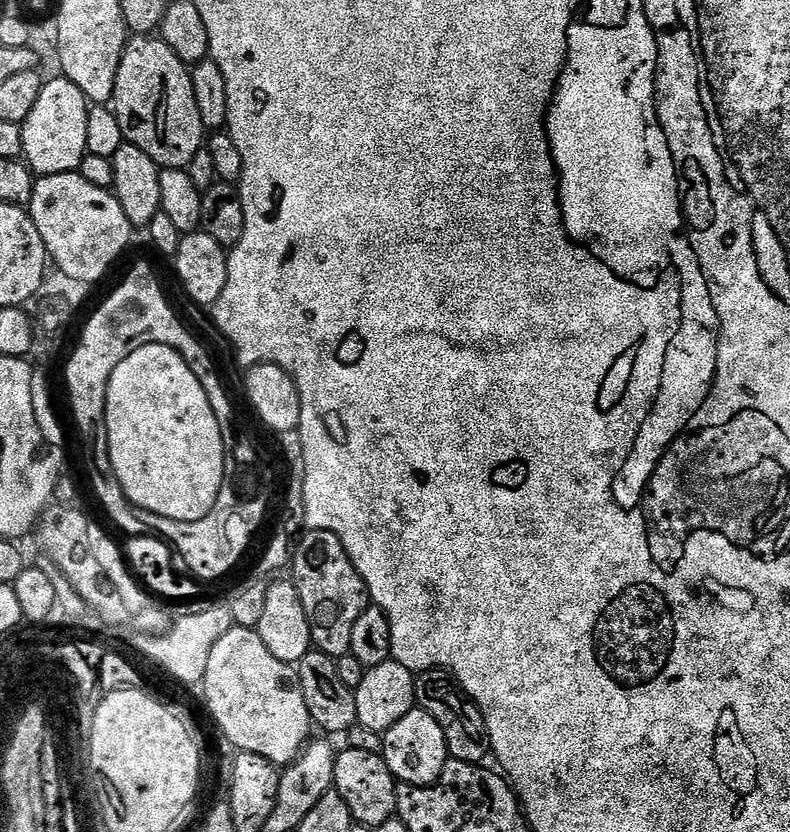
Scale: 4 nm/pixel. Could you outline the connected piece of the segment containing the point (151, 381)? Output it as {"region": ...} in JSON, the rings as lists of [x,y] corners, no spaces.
{"region":[[[171,343],[147,344],[118,362],[108,383],[104,413],[110,462],[129,504],[144,512],[187,524],[210,514],[224,485],[226,449],[222,430],[202,382],[198,382],[194,370],[186,366]]]}

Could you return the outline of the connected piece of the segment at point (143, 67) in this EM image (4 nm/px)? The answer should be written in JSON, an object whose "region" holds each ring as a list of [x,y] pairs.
{"region":[[[136,34],[125,44],[112,104],[125,141],[138,146],[138,150],[146,150],[146,154],[150,154],[150,158],[154,158],[161,169],[187,169],[194,154],[205,147],[206,129],[202,114],[198,114],[198,102],[194,102],[194,82],[189,65],[184,64],[178,54],[174,54],[174,50],[170,50],[170,46],[166,46],[166,42],[155,35]]]}

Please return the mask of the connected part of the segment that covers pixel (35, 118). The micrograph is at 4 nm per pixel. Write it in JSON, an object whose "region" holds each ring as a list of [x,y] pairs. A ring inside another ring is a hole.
{"region":[[[63,74],[57,80],[49,79],[44,85],[30,118],[22,125],[23,159],[37,177],[53,176],[77,171],[87,150],[87,118],[90,109],[87,98]]]}

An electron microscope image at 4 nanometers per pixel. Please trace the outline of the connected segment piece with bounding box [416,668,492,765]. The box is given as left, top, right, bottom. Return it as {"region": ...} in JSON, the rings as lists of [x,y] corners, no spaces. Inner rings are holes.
{"region":[[[431,668],[416,676],[416,703],[419,708],[426,710],[438,726],[442,726],[442,734],[446,734],[446,746],[451,759],[483,765],[484,759],[489,759],[492,743],[486,730],[484,715],[478,706],[464,695],[460,685],[452,678],[447,668]]]}

